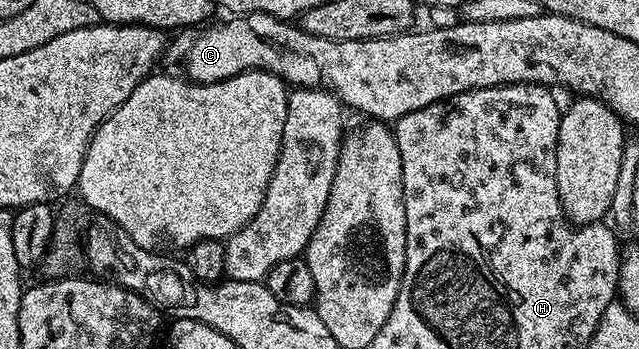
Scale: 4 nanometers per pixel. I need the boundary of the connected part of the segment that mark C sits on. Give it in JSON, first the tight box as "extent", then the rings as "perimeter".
{"extent":[172,18,322,89],"perimeter":[[[240,18],[218,26],[188,28],[181,31],[172,44],[184,68],[183,75],[198,83],[218,83],[222,79],[244,74],[248,70],[266,70],[278,75],[282,80],[299,89],[315,89],[322,82],[320,68],[309,55],[281,50],[275,44],[252,32],[247,21]]]}

